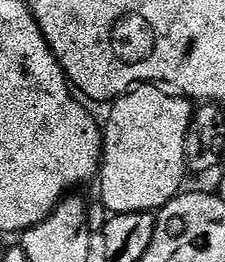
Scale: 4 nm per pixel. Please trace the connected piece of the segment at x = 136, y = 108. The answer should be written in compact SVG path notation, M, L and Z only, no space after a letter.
M140 85L110 104L103 133L103 161L99 165L99 195L112 216L145 212L157 213L184 190L183 174L188 174L187 134L193 129L192 100L168 93L159 85Z

